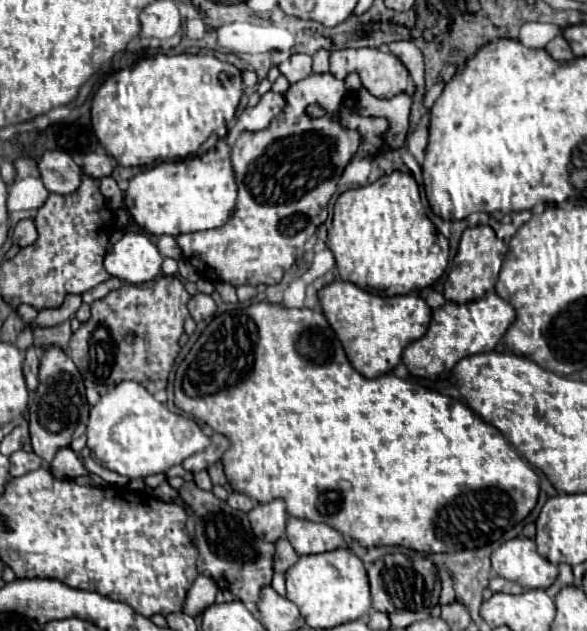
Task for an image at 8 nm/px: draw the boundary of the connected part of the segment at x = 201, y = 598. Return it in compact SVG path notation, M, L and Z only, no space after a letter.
M199 575L191 587L191 591L187 593L187 603L185 603L185 613L189 615L197 615L201 613L207 605L215 603L215 595L217 595L219 587L211 577Z

